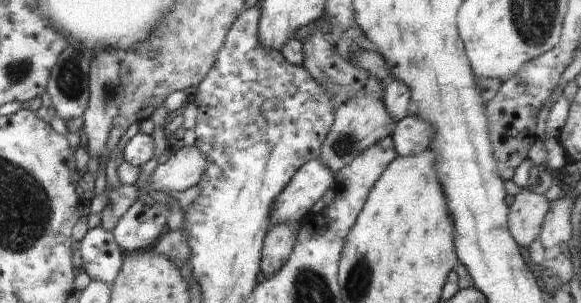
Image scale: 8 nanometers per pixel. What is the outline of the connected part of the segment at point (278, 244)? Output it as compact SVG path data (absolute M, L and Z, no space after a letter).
M300 222L295 224L277 224L266 231L262 256L260 259L260 278L270 278L287 263L293 246Z

